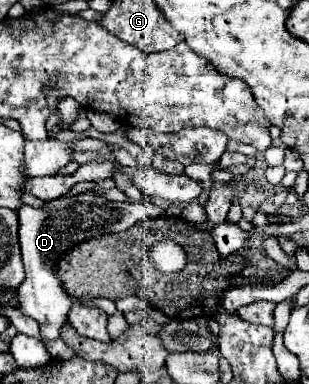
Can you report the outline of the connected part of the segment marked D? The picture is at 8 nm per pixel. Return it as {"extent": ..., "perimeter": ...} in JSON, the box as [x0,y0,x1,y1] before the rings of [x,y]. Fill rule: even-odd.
{"extent":[18,192,164,340],"perimeter":[[[84,192],[78,196],[64,194],[62,198],[48,200],[44,206],[34,208],[22,204],[18,210],[20,218],[20,248],[22,248],[22,262],[26,270],[26,280],[18,288],[18,310],[24,316],[30,316],[40,322],[42,338],[54,340],[60,336],[60,328],[66,322],[68,310],[72,306],[72,296],[64,290],[58,278],[58,262],[60,258],[72,250],[74,246],[82,244],[84,240],[124,232],[134,226],[138,220],[144,218],[158,218],[164,214],[164,208],[146,202],[110,202],[106,196]]]}

